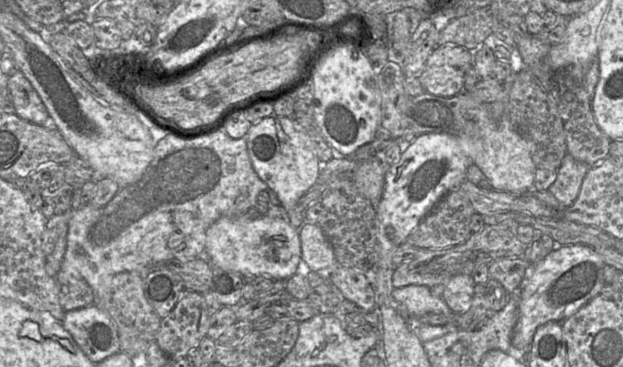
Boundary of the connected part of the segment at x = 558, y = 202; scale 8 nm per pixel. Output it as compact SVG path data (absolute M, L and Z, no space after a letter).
M566 154L557 169L557 178L550 186L549 191L532 189L528 194L534 195L555 210L569 207L576 200L582 181L590 167Z

